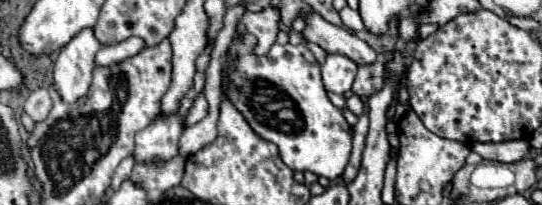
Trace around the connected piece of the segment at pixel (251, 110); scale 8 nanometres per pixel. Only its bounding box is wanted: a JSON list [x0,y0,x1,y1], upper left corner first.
[224,33,352,181]

